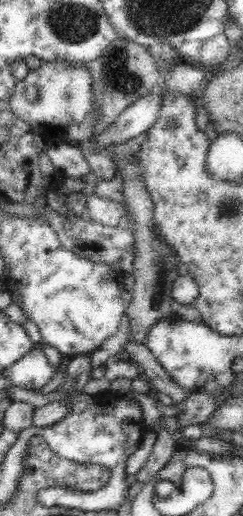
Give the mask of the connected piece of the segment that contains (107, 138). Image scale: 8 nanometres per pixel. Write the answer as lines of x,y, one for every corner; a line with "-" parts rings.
156,90
142,95
117,117
118,121
110,125
106,133
98,137
99,145
126,142
148,132
156,124
162,106
161,95

